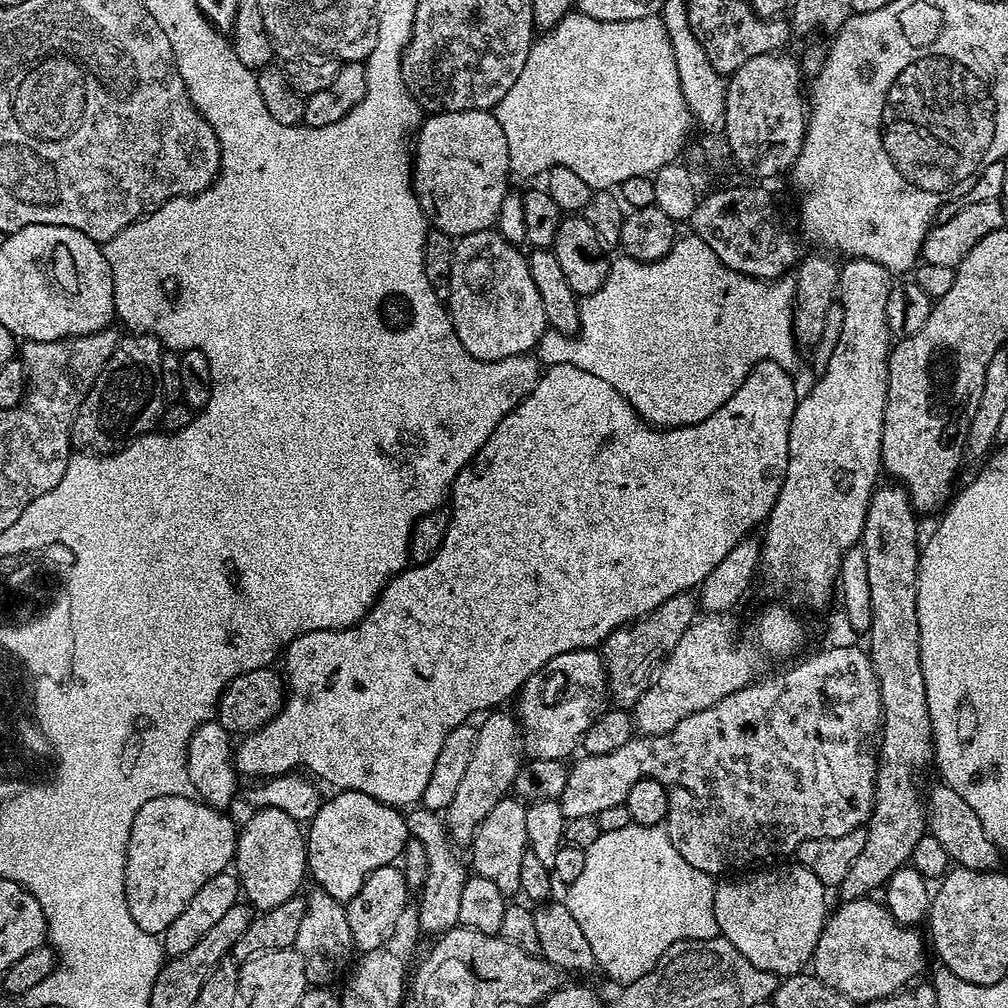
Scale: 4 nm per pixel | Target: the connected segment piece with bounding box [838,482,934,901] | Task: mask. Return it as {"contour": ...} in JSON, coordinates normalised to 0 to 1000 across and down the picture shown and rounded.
{"contour":[[[874,479],[866,487],[861,505],[857,529],[853,531],[852,543],[859,550],[859,566],[863,572],[863,605],[865,616],[859,628],[859,646],[867,661],[867,669],[871,673],[873,686],[873,705],[875,707],[875,725],[871,730],[871,761],[869,764],[869,791],[865,807],[860,815],[859,839],[855,839],[855,847],[847,851],[847,856],[839,866],[839,871],[831,879],[832,892],[851,893],[860,890],[869,880],[881,876],[892,861],[904,854],[907,839],[911,839],[911,831],[919,827],[919,794],[915,782],[909,777],[913,769],[920,764],[921,758],[927,754],[925,736],[925,717],[919,700],[919,679],[915,673],[913,653],[913,630],[911,629],[911,562],[913,561],[914,537],[909,537],[910,509],[905,496],[892,479]]]}

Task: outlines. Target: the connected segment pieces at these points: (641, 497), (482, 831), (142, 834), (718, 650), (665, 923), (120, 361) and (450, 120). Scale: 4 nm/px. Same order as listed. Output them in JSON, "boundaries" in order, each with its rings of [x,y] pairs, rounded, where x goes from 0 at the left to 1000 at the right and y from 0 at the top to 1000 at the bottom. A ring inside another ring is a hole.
{"boundaries":[[[[758,357],[752,363],[748,363],[744,367],[744,371],[736,379],[736,383],[732,383],[732,387],[728,387],[728,391],[721,399],[715,403],[708,411],[704,411],[704,415],[700,415],[691,421],[685,423],[677,423],[676,425],[652,425],[643,420],[642,417],[635,416],[631,408],[621,399],[621,395],[617,395],[617,391],[613,391],[613,387],[609,387],[605,383],[605,379],[597,379],[597,375],[593,375],[589,371],[585,371],[581,367],[573,367],[573,363],[568,361],[549,361],[539,366],[536,378],[530,383],[530,387],[526,392],[521,393],[512,404],[506,406],[498,415],[498,419],[494,419],[494,423],[490,427],[490,431],[486,431],[486,435],[482,435],[480,441],[474,446],[474,450],[468,457],[464,459],[450,474],[446,485],[446,507],[444,508],[444,525],[442,526],[442,534],[438,534],[438,542],[435,546],[435,550],[431,550],[431,554],[426,560],[415,560],[406,562],[401,566],[396,567],[394,571],[390,571],[385,576],[385,580],[377,587],[377,592],[369,599],[369,603],[362,609],[359,615],[356,615],[350,623],[336,623],[335,625],[312,625],[311,627],[301,627],[296,633],[292,633],[286,638],[284,646],[281,648],[282,655],[281,666],[284,668],[284,693],[280,704],[269,714],[264,720],[256,723],[256,725],[243,729],[242,734],[233,739],[232,757],[234,765],[239,771],[242,770],[258,770],[257,772],[267,772],[280,770],[282,767],[291,767],[299,758],[302,762],[307,762],[313,770],[318,770],[325,778],[330,778],[330,783],[344,784],[346,786],[358,786],[359,788],[367,788],[375,796],[387,798],[391,802],[398,804],[404,803],[406,800],[417,798],[419,788],[423,784],[423,776],[427,776],[427,768],[431,764],[431,756],[435,752],[435,748],[438,744],[438,736],[442,736],[442,728],[446,728],[446,724],[450,724],[456,718],[461,717],[464,710],[475,711],[477,708],[483,707],[485,704],[492,704],[497,701],[499,694],[507,695],[509,691],[515,688],[516,682],[526,674],[531,668],[540,664],[542,657],[546,653],[550,653],[554,649],[562,649],[570,643],[591,643],[598,640],[599,634],[609,625],[620,622],[632,615],[636,615],[638,611],[644,611],[650,603],[657,601],[657,597],[661,597],[661,593],[669,593],[678,587],[687,587],[693,584],[695,577],[700,573],[700,569],[704,569],[704,565],[708,565],[708,562],[712,562],[712,558],[716,558],[716,554],[720,554],[720,550],[724,550],[724,546],[728,546],[728,542],[732,542],[732,538],[736,538],[741,532],[747,531],[761,517],[764,506],[768,502],[768,498],[772,494],[772,490],[776,486],[776,478],[780,474],[780,462],[782,461],[782,439],[784,438],[784,419],[788,415],[788,407],[792,396],[792,388],[786,382],[787,374],[779,365],[772,363],[767,357]]],[[[501,792],[490,800],[490,804],[486,804],[486,808],[482,808],[482,812],[478,812],[478,819],[474,819],[466,838],[466,861],[471,868],[483,871],[489,879],[494,879],[501,891],[508,891],[516,885],[518,847],[525,843],[522,801],[515,793]]],[[[189,789],[149,792],[133,808],[123,860],[123,882],[129,911],[141,923],[158,930],[185,903],[188,891],[200,883],[202,876],[231,856],[236,817],[226,808]]],[[[699,610],[691,614],[673,633],[673,641],[663,648],[647,680],[625,704],[630,725],[636,730],[656,730],[669,724],[677,712],[685,712],[747,678],[757,659],[758,651],[748,640],[730,639],[722,613]]],[[[625,816],[617,819],[617,823],[596,825],[579,846],[581,855],[577,858],[577,867],[563,878],[562,896],[581,935],[585,935],[585,942],[589,942],[594,963],[612,972],[612,977],[618,978],[637,970],[637,966],[645,963],[659,943],[669,938],[669,935],[706,933],[713,926],[714,920],[708,911],[710,877],[707,870],[696,863],[688,863],[688,859],[669,843],[662,820]]],[[[127,331],[116,340],[109,359],[101,363],[73,415],[71,438],[76,445],[87,450],[118,448],[130,437],[147,432],[160,420],[165,404],[159,382],[163,348],[155,333]]],[[[487,110],[426,114],[412,132],[407,170],[415,200],[432,229],[449,236],[483,230],[493,221],[499,194],[506,188],[502,133],[498,133],[498,125]]]]}

